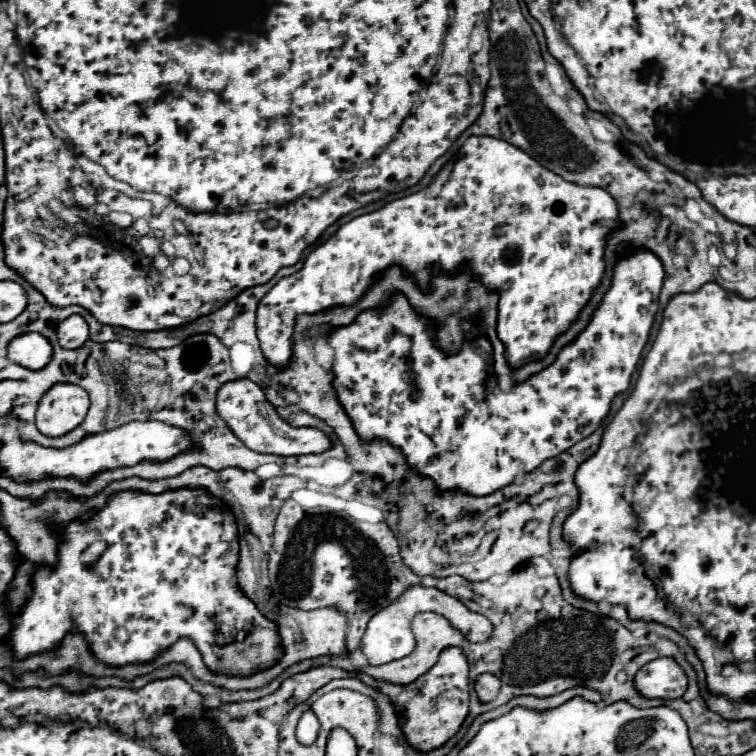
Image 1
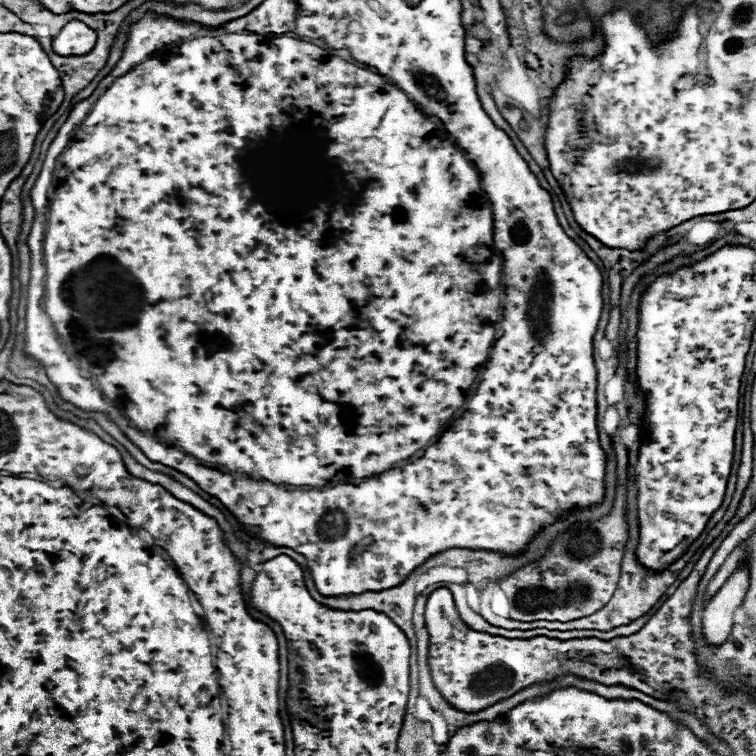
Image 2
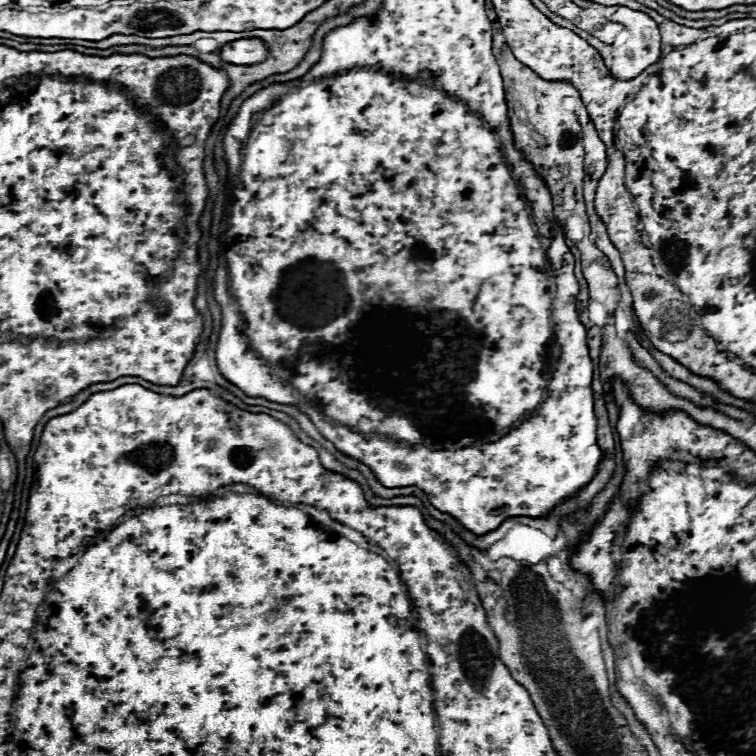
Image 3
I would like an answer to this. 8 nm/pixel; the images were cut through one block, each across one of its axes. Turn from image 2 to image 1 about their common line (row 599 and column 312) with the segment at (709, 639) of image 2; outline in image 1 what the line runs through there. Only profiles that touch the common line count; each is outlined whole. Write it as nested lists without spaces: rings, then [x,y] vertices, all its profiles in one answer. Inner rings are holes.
[[[306,712],[302,714],[298,726],[296,726],[296,740],[304,746],[310,746],[316,742],[316,736],[318,736],[318,718],[312,714],[312,712]]]

